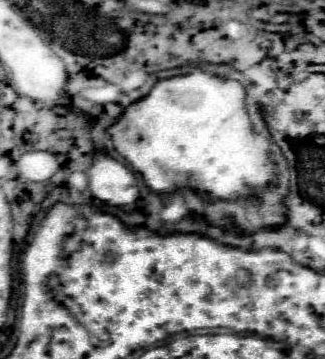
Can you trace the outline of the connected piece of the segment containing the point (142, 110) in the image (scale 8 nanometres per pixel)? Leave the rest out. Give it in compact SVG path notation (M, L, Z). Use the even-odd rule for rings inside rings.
M193 68L193 70L191 70L191 72L187 72L187 74L181 74L181 76L173 76L173 78L165 78L165 80L159 80L159 82L155 82L155 86L153 86L153 88L151 88L151 92L149 92L149 94L147 94L147 96L145 96L145 98L141 98L141 100L137 100L137 102L133 102L133 104L129 104L129 106L127 106L127 108L125 108L125 110L123 110L123 116L121 116L121 118L119 118L119 120L117 120L117 122L115 122L115 124L113 124L113 126L109 126L109 128L107 128L107 132L109 132L109 134L111 134L111 138L113 138L113 144L115 144L115 150L117 150L117 154L119 154L119 156L121 156L121 158L123 158L123 160L125 160L125 162L127 162L127 164L129 164L129 166L131 166L131 168L133 168L133 170L135 170L135 172L139 172L139 174L141 174L141 178L143 178L143 182L145 182L145 186L147 186L147 188L149 188L149 190L151 190L151 192L155 192L155 194L167 194L167 190L177 190L177 188L191 188L191 190L195 190L195 192L197 192L197 194L203 194L203 196L205 196L205 198L207 198L207 200L211 200L211 202L213 202L213 200L253 200L253 198L255 198L255 194L257 194L257 190L259 190L259 188L263 188L263 186L271 186L271 184L275 184L275 178L277 178L277 166L275 166L275 162L273 162L273 158L271 158L271 154L269 154L269 152L267 152L267 150L264 150L264 140L257 140L257 135L256 135L256 134L255 134L255 132L253 132L253 126L251 126L251 120L249 120L249 112L247 112L247 108L245 108L245 98L247 98L247 92L245 92L245 88L243 88L243 84L241 84L241 82L237 82L237 80L231 80L231 78L219 78L219 76L215 76L215 74L211 74L211 72L207 72L207 70L203 70L203 68ZM251 188L253 188L253 198L239 198L239 196L243 196L243 192L251 192Z

